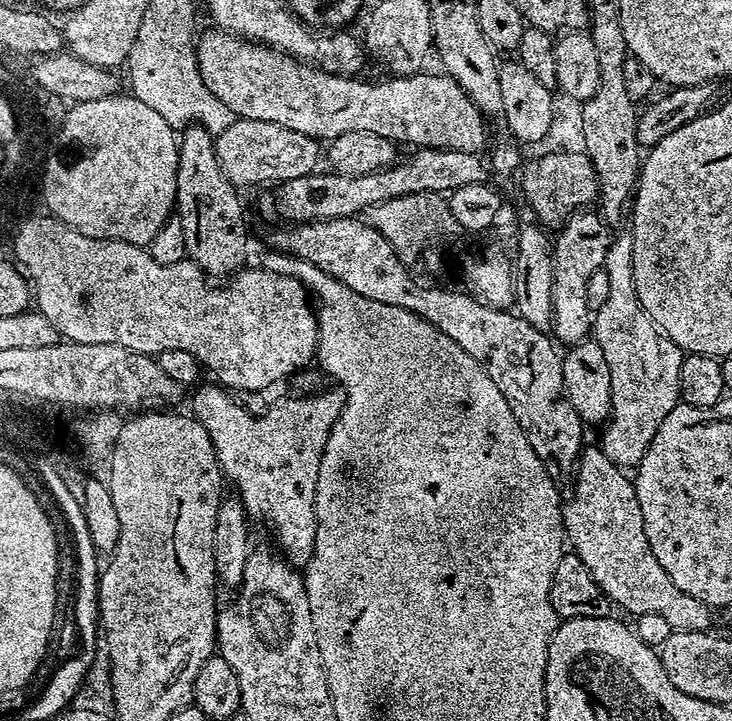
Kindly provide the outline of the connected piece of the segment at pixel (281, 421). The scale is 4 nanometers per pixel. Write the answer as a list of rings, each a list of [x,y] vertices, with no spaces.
[[[205,383],[195,389],[197,392],[192,400],[191,411],[196,421],[206,430],[206,434],[210,434],[210,442],[214,446],[221,477],[227,483],[228,480],[232,483],[231,491],[239,497],[253,521],[261,520],[262,523],[272,527],[272,532],[280,543],[279,551],[283,553],[288,563],[293,566],[306,566],[314,554],[318,466],[334,422],[344,409],[344,389],[331,386],[332,388],[312,390],[307,394],[296,394],[300,396],[288,396],[285,400],[270,405],[261,416],[255,416],[236,401],[239,399],[235,395],[229,394],[219,383],[211,383],[208,385]]]

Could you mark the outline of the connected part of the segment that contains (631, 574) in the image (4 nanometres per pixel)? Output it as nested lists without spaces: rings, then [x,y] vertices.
[[[588,446],[581,451],[575,465],[576,485],[572,497],[562,504],[564,534],[571,551],[590,570],[590,578],[598,582],[613,605],[616,604],[632,618],[642,614],[658,614],[666,618],[677,632],[706,632],[713,627],[713,609],[698,598],[678,590],[662,570],[654,550],[650,550],[650,538],[646,538],[646,526],[642,522],[642,506],[638,506],[638,494],[633,477],[618,467],[598,446]]]

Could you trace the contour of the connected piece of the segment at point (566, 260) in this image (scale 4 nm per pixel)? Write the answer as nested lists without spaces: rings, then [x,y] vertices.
[[[578,210],[559,229],[552,249],[553,288],[551,335],[561,345],[573,346],[589,339],[594,328],[593,313],[588,311],[586,302],[586,282],[590,274],[601,271],[610,243],[610,228],[599,211]]]

